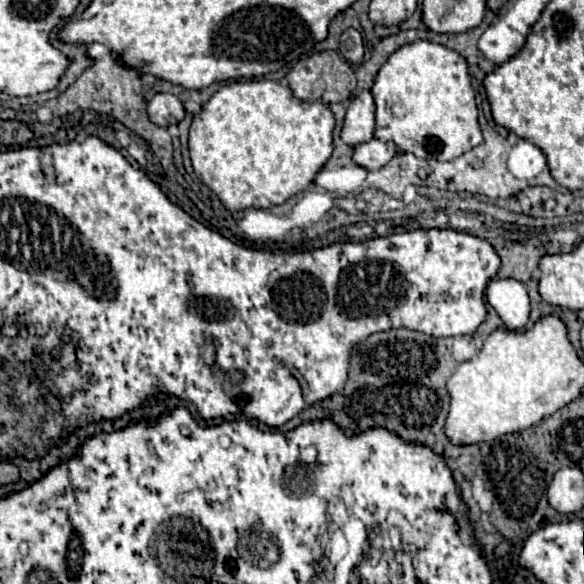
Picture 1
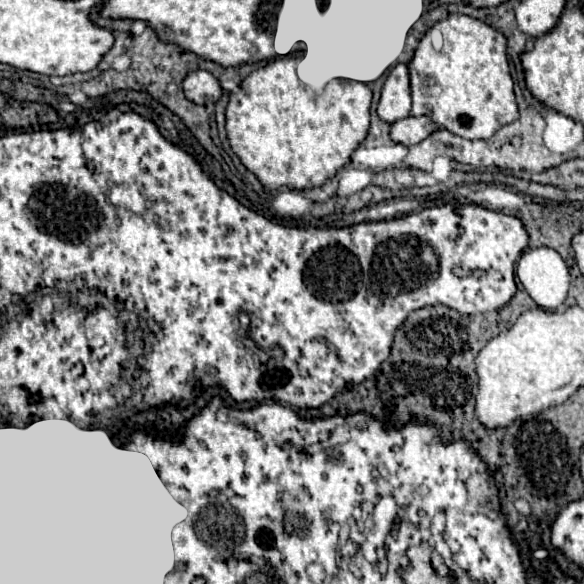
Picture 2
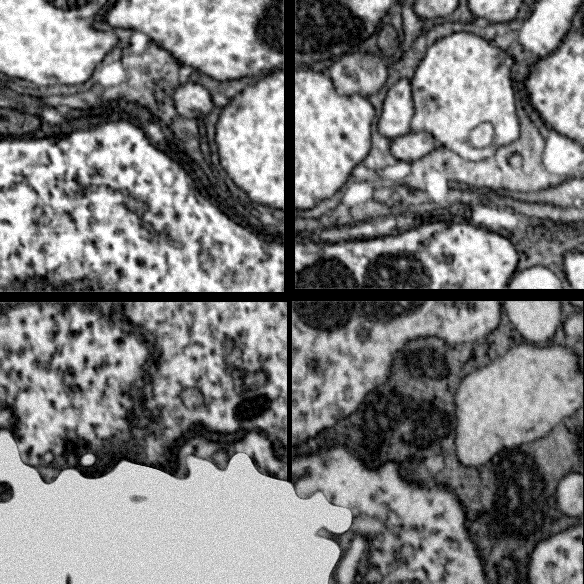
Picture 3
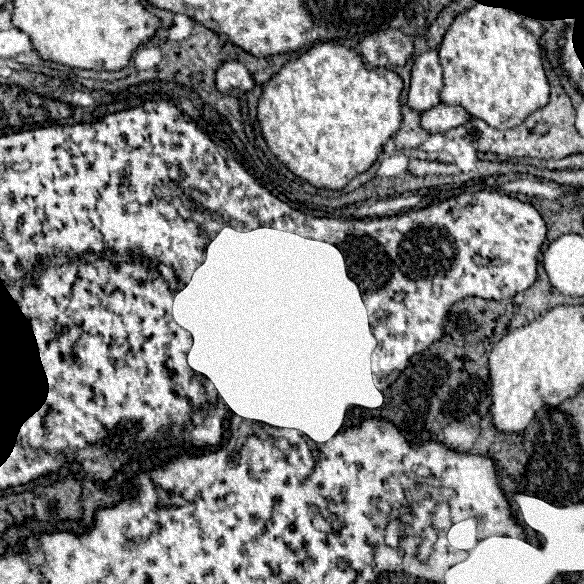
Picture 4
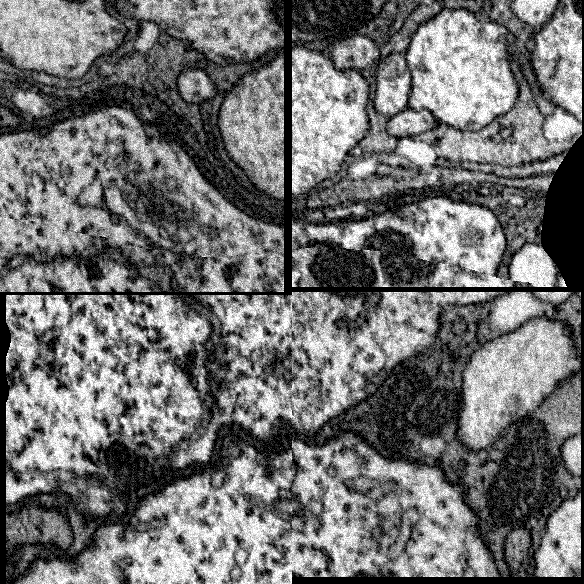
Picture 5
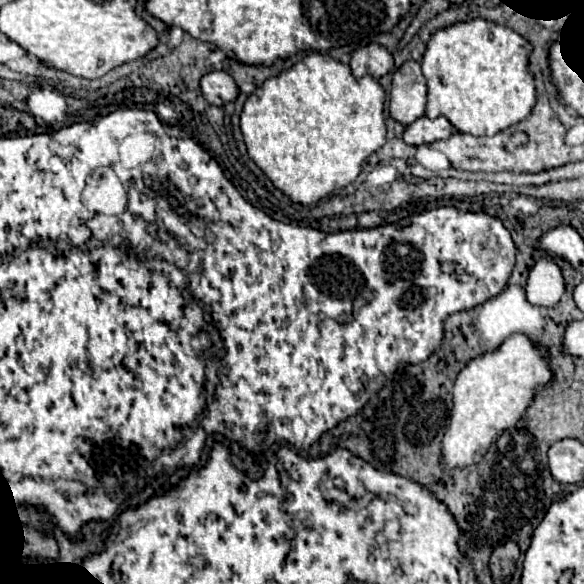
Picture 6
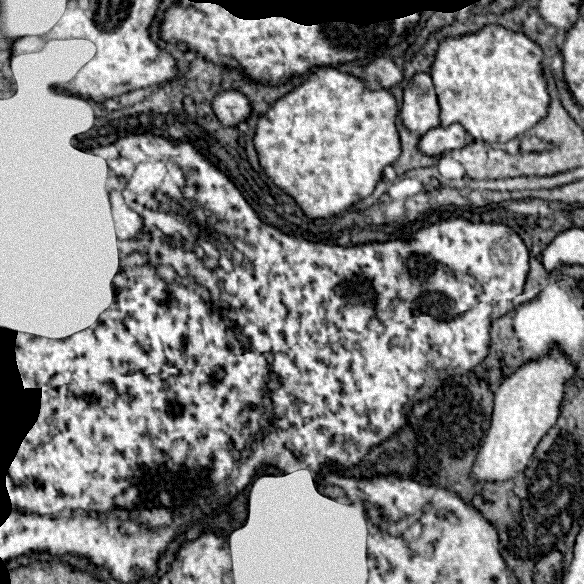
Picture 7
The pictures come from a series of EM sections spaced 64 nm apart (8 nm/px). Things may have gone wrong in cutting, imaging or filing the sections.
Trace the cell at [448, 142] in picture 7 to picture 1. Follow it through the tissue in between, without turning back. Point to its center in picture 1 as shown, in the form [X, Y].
[372, 155]

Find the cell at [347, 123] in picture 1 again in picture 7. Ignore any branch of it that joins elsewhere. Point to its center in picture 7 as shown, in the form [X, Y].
[420, 112]

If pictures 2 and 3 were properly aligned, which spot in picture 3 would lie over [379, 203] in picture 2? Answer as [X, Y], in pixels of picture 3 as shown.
[374, 218]

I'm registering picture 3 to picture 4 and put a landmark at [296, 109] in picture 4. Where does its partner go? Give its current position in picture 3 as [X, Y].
[259, 134]

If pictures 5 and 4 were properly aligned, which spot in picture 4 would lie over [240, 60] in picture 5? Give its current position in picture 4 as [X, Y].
[283, 52]

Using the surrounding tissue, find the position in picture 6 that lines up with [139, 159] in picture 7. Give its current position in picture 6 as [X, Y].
[128, 134]

